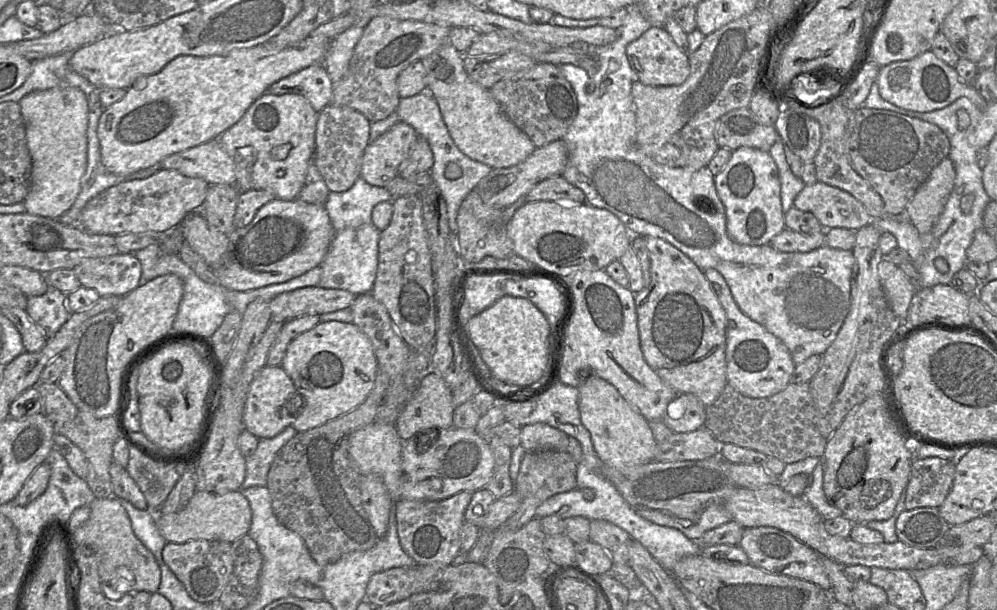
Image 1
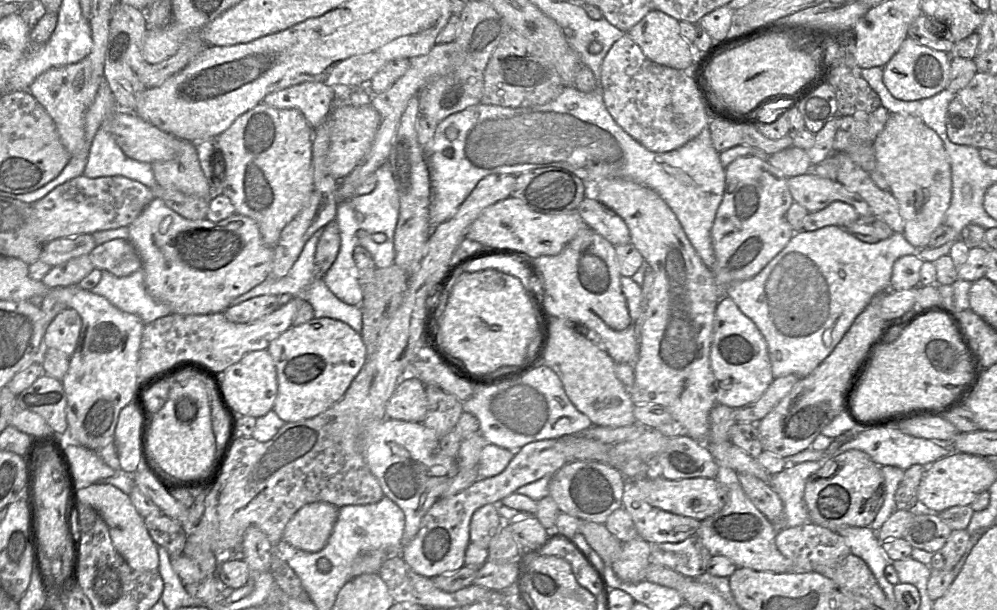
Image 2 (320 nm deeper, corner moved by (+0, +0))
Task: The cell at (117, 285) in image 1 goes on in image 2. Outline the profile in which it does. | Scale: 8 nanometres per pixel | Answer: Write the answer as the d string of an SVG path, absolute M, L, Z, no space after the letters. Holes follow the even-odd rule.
M113 239L96 246L89 253L95 268L107 270L118 277L125 277L142 269L142 259L126 239Z

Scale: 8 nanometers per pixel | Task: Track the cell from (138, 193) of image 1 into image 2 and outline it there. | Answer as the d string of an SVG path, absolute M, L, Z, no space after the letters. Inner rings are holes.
M83 175L57 186L32 205L34 234L40 244L58 238L129 227L154 199L150 188L124 176L87 178Z

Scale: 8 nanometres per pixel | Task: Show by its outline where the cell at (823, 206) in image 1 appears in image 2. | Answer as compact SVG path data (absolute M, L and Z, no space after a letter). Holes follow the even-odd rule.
M803 174L789 177L787 184L793 200L806 208L808 212L819 211L834 201L841 201L853 206L859 216L872 215L870 206L859 194L849 191L844 185L835 180L822 178L816 174Z

